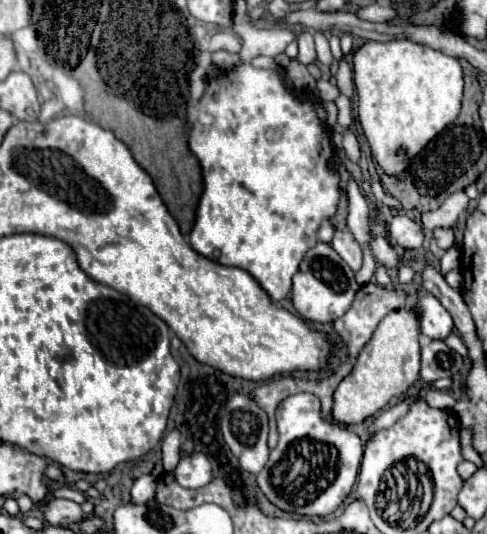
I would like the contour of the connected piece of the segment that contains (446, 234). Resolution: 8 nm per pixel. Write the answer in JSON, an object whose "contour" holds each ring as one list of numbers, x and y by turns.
{"contour":[[435,229,433,235,435,235,435,239,437,239,437,245,439,245,443,251,449,249,449,247,455,243,453,229]]}

